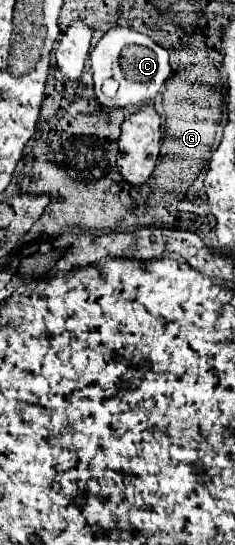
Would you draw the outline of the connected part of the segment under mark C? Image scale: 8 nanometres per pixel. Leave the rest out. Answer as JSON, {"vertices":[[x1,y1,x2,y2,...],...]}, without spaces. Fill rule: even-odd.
{"vertices":[[125,27,109,29,101,37,101,41,93,47,89,59,91,59,95,95,99,103,105,107,145,105,157,97,159,89,171,75,169,53,147,35]]}

